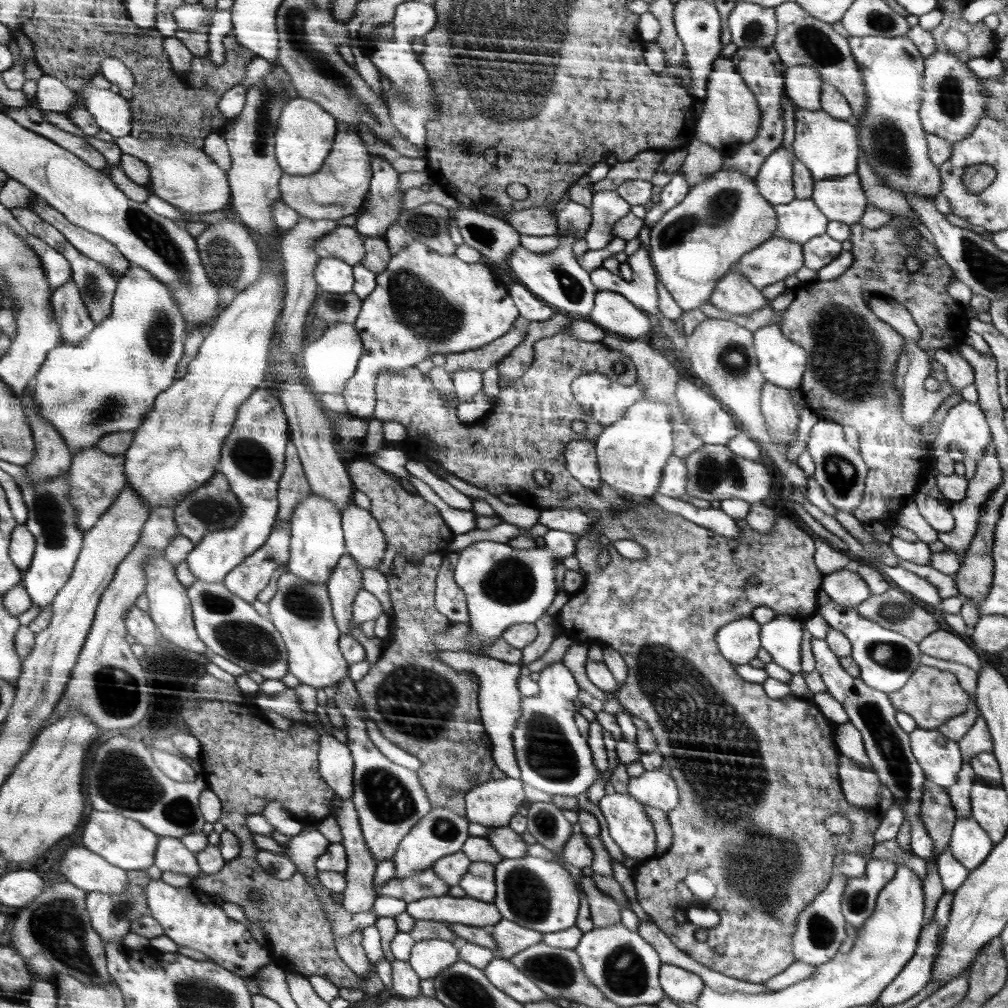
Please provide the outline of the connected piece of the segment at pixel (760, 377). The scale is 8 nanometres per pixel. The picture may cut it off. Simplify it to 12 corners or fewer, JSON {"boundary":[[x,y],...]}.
{"boundary":[[709,318],[686,336],[694,374],[805,496],[760,408],[767,379],[754,333]]}

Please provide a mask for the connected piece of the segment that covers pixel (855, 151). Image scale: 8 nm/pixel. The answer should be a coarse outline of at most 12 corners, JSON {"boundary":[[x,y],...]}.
{"boundary":[[796,108],[796,158],[815,182],[858,172],[853,121]]}

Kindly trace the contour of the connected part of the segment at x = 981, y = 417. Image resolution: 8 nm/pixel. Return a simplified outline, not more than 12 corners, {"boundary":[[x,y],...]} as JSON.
{"boundary":[[963,400],[933,440],[937,458],[954,445],[976,461],[991,440],[986,413]]}

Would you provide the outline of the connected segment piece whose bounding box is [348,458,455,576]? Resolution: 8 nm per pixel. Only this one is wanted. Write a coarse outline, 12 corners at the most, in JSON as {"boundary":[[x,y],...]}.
{"boundary":[[369,458],[349,464],[384,533],[378,571],[398,555],[446,550],[439,510]]}

